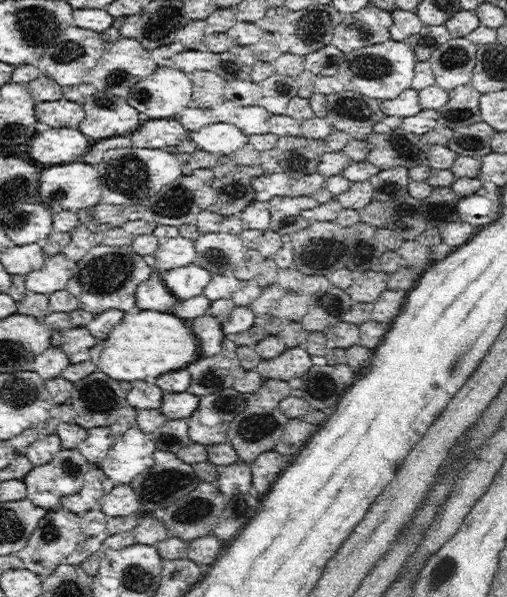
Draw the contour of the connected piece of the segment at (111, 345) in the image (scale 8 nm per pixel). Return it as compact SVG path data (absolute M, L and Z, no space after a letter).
M140 311L138 315L124 315L120 325L112 328L108 338L99 341L90 351L91 360L106 375L118 381L142 381L150 384L168 371L182 369L198 359L196 347L199 346L194 332L188 331L182 319L160 313L160 311Z

